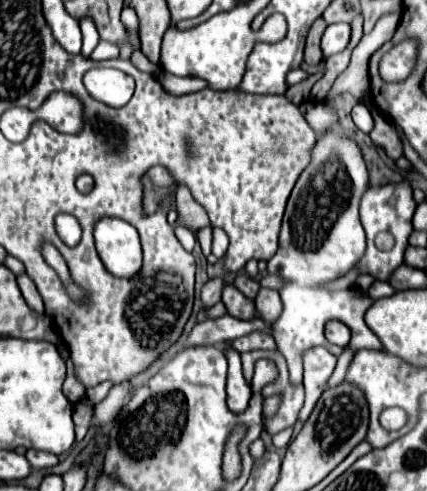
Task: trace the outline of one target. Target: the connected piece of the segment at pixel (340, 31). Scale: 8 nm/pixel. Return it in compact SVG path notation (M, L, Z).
M331 24L327 26L321 38L321 48L325 58L339 53L350 41L351 28L349 24Z

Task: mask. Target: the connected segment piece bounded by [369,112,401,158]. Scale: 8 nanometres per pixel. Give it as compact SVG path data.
M373 112L375 118L375 128L369 132L371 140L375 146L381 146L389 158L399 158L401 156L401 138L395 130L393 124L387 124L379 112Z

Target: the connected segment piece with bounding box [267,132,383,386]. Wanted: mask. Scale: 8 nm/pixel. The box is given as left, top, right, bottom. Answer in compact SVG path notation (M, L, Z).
M329 132L327 136L321 136L317 140L311 164L303 170L303 176L299 176L299 180L297 180L291 196L289 196L287 210L285 210L285 216L283 216L283 228L281 228L281 234L279 234L279 250L267 262L269 274L281 276L287 282L279 290L281 300L283 300L283 314L273 324L273 328L275 328L275 342L279 344L281 354L287 358L289 380L291 380L293 386L302 384L303 352L307 348L327 344L325 324L331 318L341 320L354 332L353 338L351 338L351 350L353 352L369 348L369 346L371 348L383 348L379 344L379 338L373 334L365 324L365 320L363 320L367 308L373 304L369 294L365 294L365 292L361 292L357 288L345 288L345 290L325 290L325 288L321 288L327 282L335 282L341 276L345 276L365 254L365 230L363 230L361 220L359 220L359 202L361 202L361 198L363 198L363 194L367 190L369 190L369 172L367 172L367 166L365 166L363 158L361 158L359 146L353 140L341 138L337 132Z

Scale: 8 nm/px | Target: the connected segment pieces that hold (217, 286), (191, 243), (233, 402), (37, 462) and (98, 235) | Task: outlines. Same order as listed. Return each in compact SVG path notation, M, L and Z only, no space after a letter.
M221 278L209 280L203 286L203 290L201 290L201 304L203 304L203 308L211 308L213 304L217 304L221 300L221 288L223 288L223 280Z
M175 228L175 234L177 234L177 240L181 242L181 246L187 250L187 252L193 252L195 248L195 234L187 228Z
M227 352L229 360L229 376L227 376L227 404L229 408L239 414L247 408L247 402L251 398L251 386L243 378L241 370L241 358L237 352Z
M27 450L25 456L27 456L27 460L31 462L31 466L35 470L39 470L39 468L51 468L51 466L55 466L59 462L55 454L43 452L43 450Z
M103 216L95 224L95 246L105 268L117 278L133 278L141 270L143 254L137 230L121 218Z

